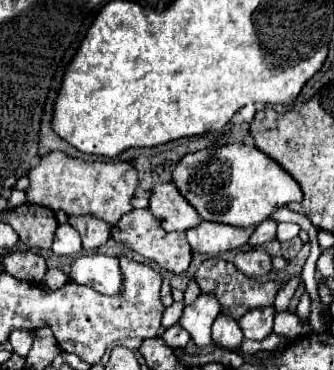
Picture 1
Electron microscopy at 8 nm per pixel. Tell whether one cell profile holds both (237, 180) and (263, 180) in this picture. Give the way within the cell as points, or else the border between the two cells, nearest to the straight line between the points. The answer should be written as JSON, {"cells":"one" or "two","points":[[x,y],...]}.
{"cells":"one","points":[[250,180]]}

